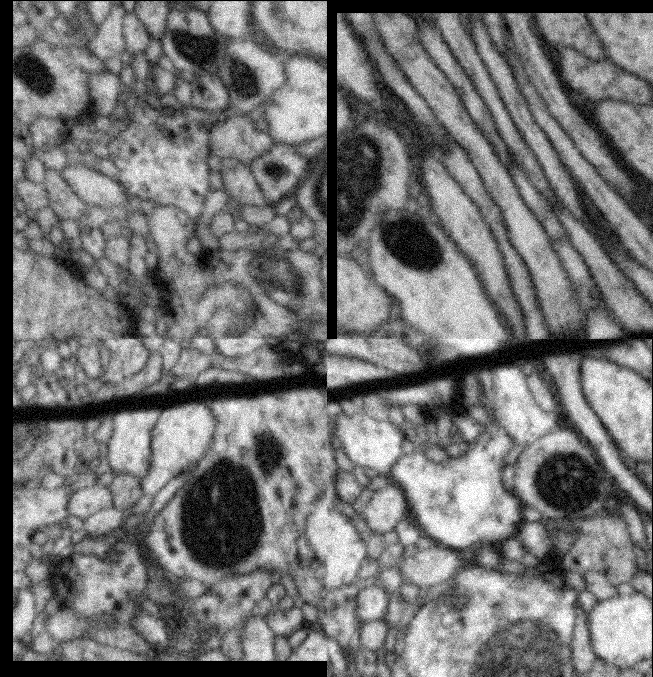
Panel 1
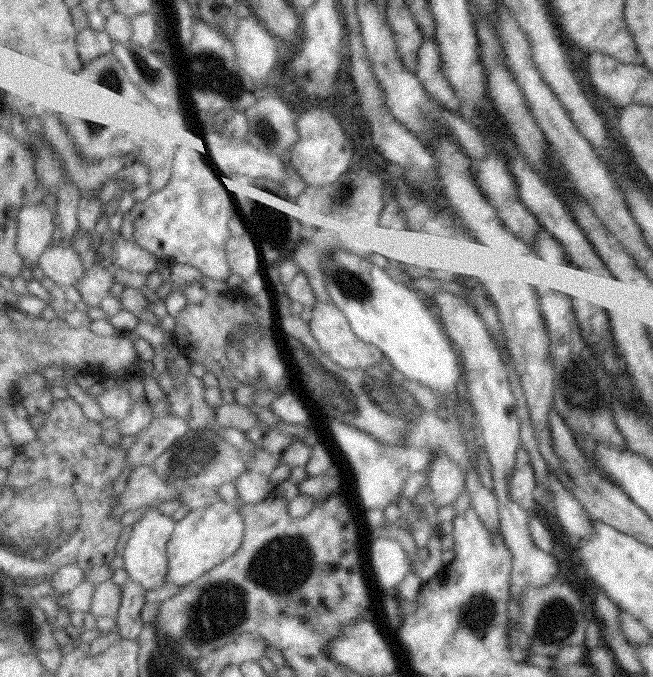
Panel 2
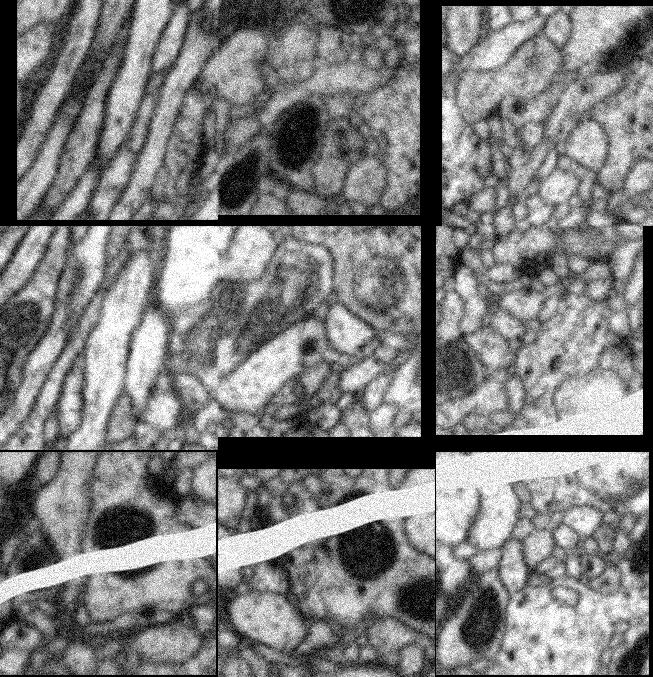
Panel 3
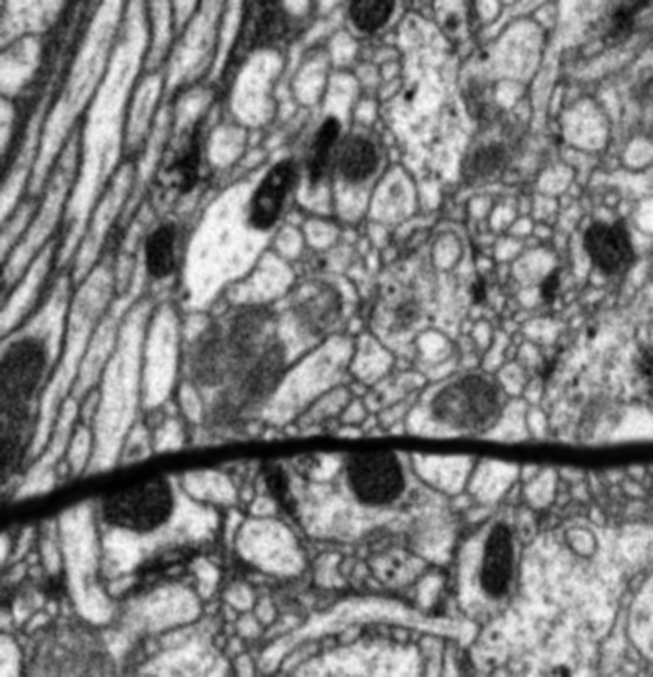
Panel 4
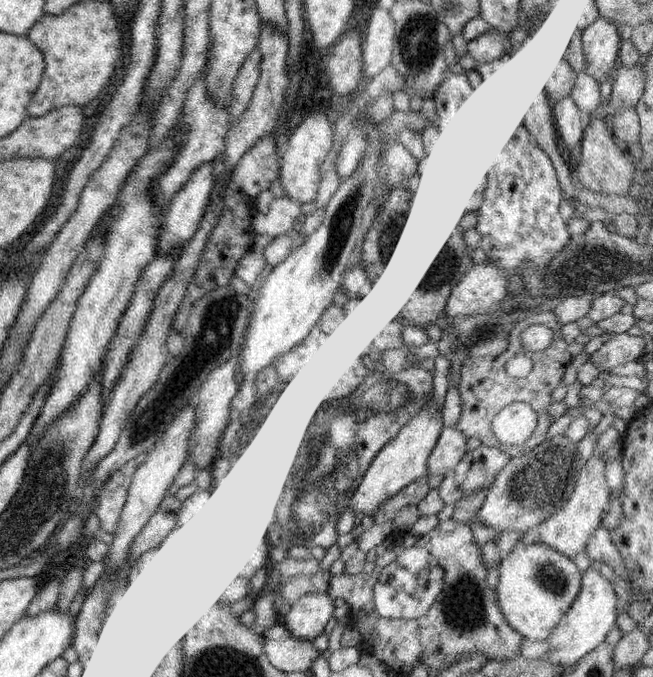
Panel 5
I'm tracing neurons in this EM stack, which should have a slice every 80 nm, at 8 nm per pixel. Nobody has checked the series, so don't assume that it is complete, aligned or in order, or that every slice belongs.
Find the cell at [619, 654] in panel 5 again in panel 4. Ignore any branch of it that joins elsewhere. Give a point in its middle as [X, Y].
[541, 494]

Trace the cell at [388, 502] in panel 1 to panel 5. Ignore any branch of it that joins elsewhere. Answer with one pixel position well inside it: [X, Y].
[288, 655]

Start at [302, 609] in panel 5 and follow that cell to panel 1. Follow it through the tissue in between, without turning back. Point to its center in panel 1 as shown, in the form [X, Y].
[366, 443]

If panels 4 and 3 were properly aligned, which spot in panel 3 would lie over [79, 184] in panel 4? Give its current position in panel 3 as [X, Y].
[85, 164]

